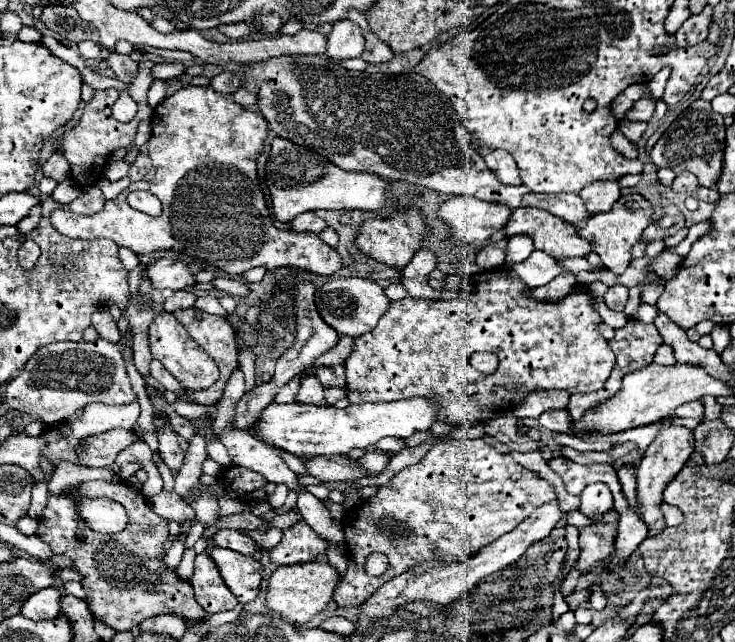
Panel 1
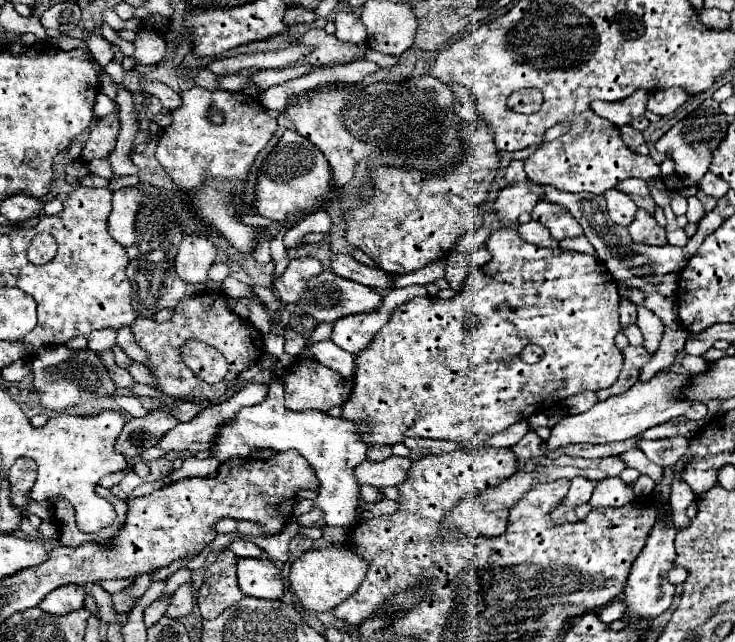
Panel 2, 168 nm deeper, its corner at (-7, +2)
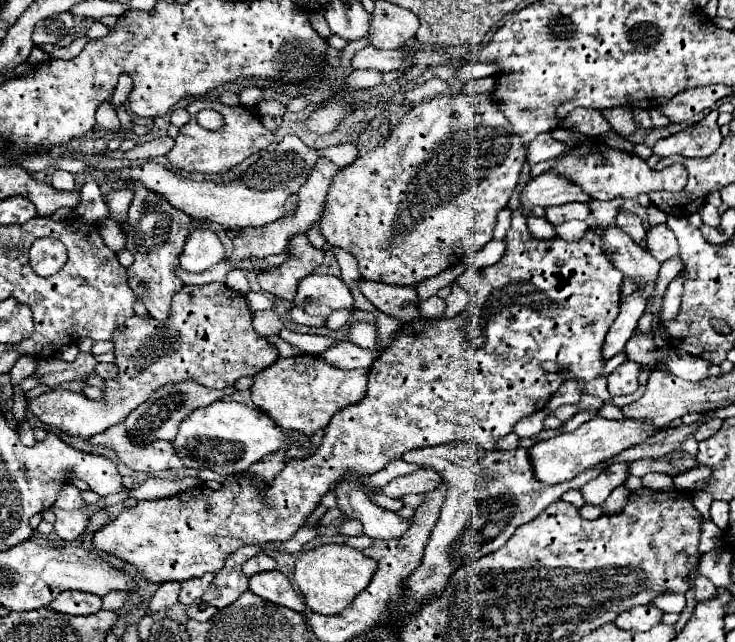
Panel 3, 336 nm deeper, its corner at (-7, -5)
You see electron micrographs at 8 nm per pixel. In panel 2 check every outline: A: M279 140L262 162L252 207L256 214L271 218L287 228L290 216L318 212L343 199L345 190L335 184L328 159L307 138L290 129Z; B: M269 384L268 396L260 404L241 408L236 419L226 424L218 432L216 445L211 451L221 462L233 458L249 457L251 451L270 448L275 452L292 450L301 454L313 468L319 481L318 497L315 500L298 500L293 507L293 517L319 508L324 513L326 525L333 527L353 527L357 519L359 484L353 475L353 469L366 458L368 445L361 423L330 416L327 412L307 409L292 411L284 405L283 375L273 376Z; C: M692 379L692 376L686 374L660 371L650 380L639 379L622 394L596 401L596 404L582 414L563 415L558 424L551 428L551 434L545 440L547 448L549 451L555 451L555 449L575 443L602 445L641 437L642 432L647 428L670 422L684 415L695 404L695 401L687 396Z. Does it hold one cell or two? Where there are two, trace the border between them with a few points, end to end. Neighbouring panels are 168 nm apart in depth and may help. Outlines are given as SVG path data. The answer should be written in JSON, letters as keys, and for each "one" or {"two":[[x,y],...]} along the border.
{"A":"one","B":"one","C":"one"}

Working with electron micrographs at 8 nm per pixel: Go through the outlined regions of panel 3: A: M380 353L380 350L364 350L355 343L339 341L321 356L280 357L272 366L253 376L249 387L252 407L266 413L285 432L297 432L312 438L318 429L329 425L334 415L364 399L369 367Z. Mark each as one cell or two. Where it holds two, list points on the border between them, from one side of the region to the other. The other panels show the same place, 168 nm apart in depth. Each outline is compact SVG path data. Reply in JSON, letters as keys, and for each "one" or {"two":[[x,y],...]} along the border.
{"A":{"two":[[320,357],[338,368],[364,367],[368,370]]}}

